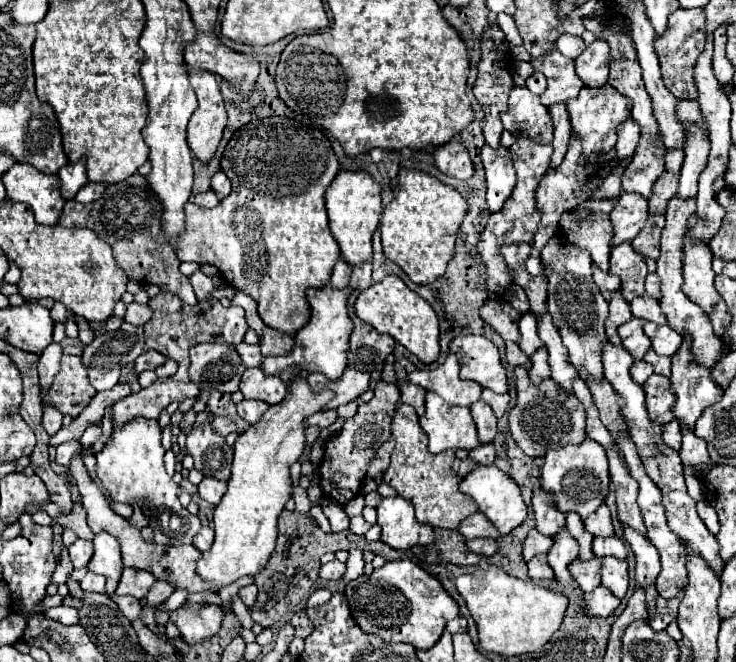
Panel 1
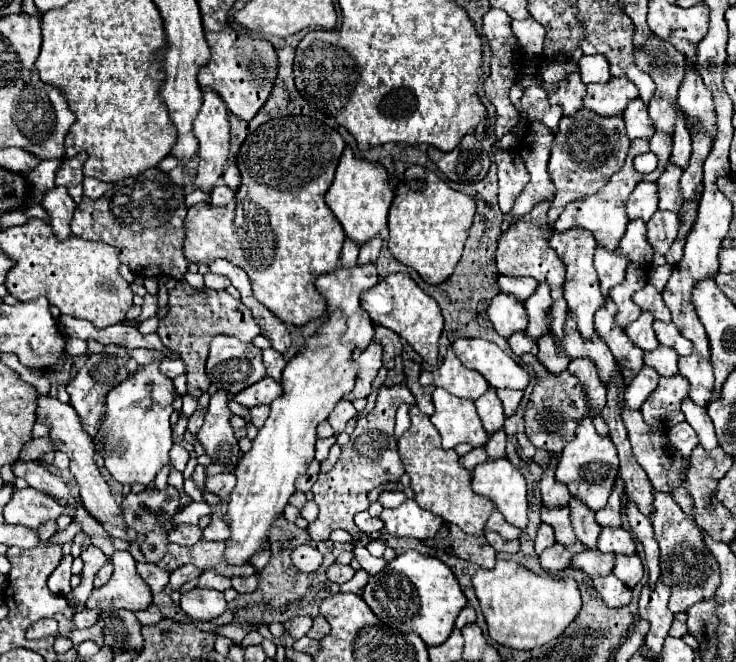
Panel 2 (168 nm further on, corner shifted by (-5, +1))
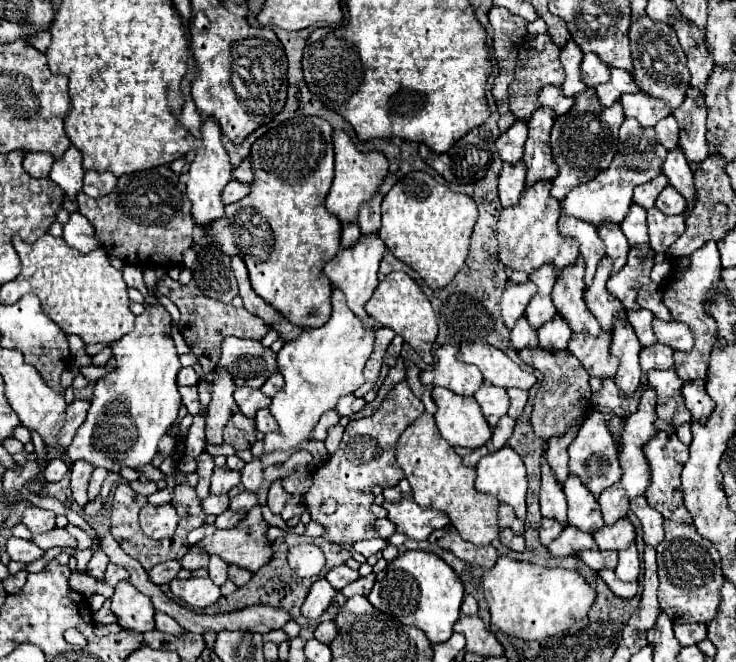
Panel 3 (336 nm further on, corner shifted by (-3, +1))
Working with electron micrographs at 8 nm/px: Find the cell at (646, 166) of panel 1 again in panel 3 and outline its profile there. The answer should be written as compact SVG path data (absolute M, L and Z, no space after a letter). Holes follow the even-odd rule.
M643 14L631 24L629 40L631 40L631 56L635 62L633 80L637 82L639 90L647 92L653 98L665 100L671 108L677 108L685 98L685 90L689 88L689 68L687 68L687 56L681 50L673 28L667 22L657 22L651 20L647 14Z

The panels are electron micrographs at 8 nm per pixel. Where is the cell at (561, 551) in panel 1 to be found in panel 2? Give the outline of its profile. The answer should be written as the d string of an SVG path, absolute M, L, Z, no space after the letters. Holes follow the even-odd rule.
M555 508L555 510L541 510L541 520L555 530L555 540L563 546L573 546L577 536L573 532L573 524L569 520L569 508Z

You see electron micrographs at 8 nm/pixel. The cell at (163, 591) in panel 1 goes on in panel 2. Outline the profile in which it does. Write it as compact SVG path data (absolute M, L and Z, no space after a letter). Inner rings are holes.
M191 564L189 566L183 566L183 568L177 568L175 572L171 572L171 578L169 578L167 588L169 590L179 590L185 582L189 582L189 580L193 580L197 576L199 576L199 570L197 568L191 568Z

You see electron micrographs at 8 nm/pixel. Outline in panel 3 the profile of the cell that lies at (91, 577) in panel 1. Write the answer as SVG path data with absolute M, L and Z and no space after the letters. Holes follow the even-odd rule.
M109 564L107 572L105 572L105 582L111 586L117 586L123 580L129 580L129 572L117 564Z

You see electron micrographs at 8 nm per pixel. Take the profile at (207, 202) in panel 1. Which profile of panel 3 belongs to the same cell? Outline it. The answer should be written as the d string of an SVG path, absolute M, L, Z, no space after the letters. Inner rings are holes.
M231 180L223 190L223 202L233 204L251 192L251 184L243 184L239 180Z

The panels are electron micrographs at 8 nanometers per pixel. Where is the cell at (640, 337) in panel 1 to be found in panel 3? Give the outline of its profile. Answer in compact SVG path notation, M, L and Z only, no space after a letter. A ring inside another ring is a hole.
M627 310L627 320L635 328L635 334L637 334L637 338L643 346L649 346L649 344L657 342L655 334L653 334L653 328L651 328L653 314L649 310Z

